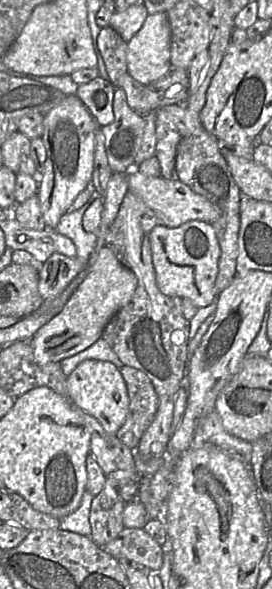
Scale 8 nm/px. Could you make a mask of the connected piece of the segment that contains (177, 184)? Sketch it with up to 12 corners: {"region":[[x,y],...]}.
{"region":[[127,173],[129,191],[162,224],[213,224],[216,205],[176,177]]}

